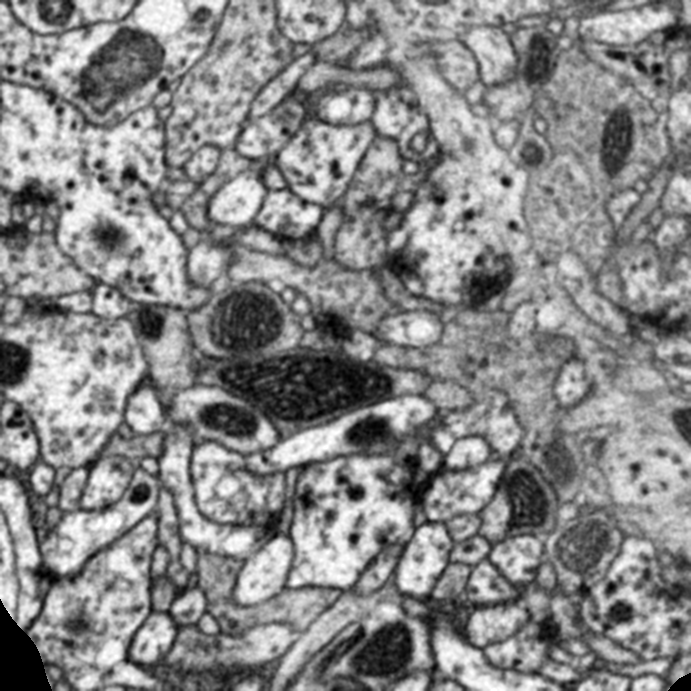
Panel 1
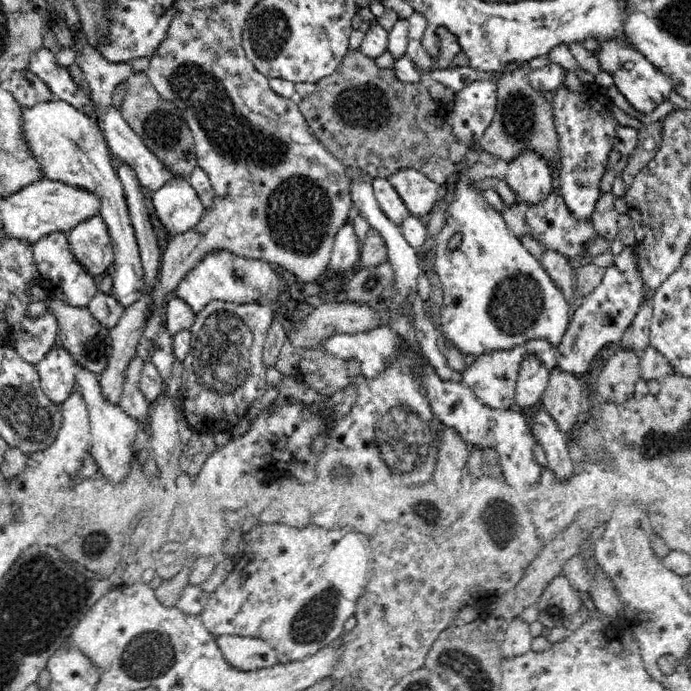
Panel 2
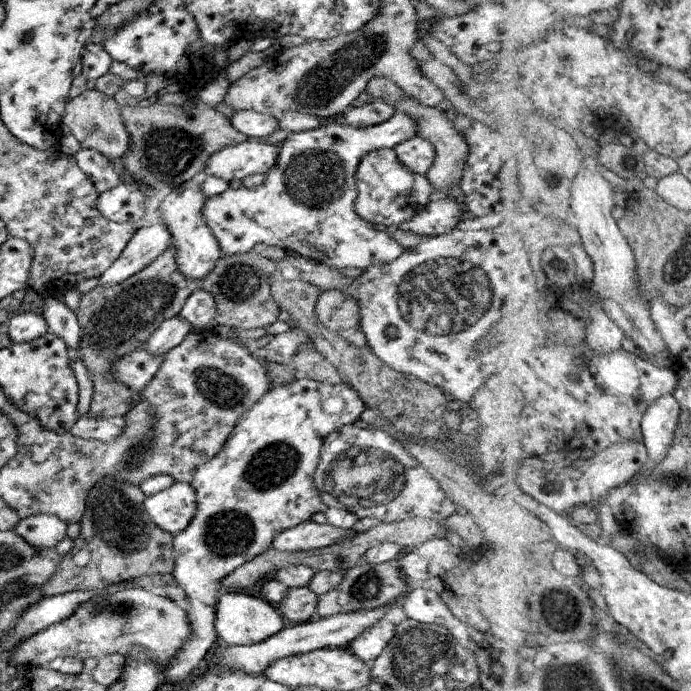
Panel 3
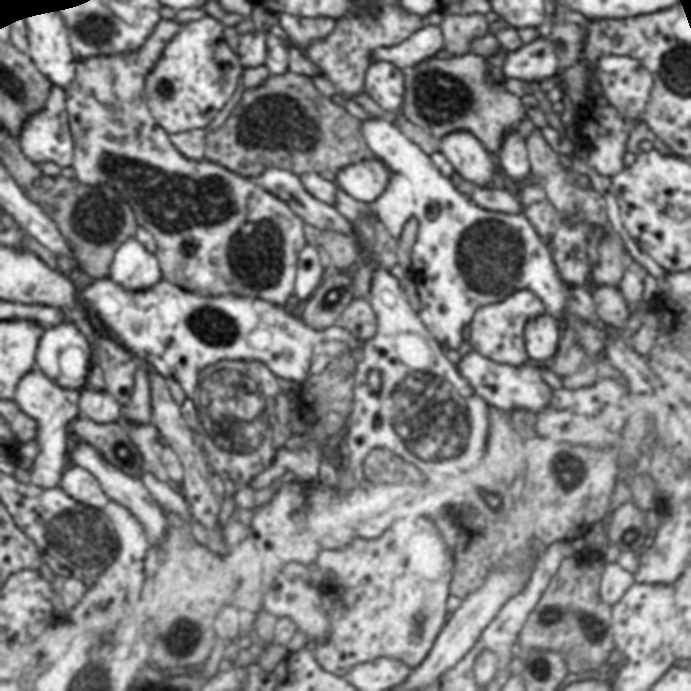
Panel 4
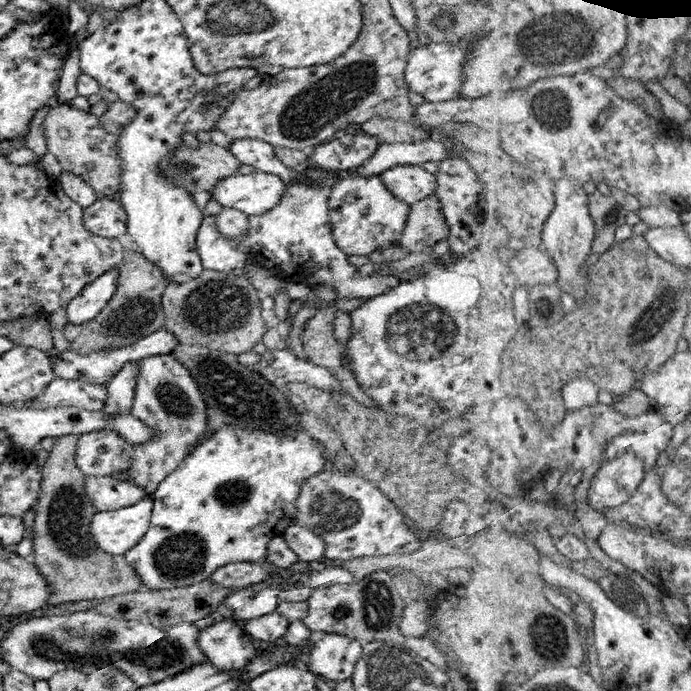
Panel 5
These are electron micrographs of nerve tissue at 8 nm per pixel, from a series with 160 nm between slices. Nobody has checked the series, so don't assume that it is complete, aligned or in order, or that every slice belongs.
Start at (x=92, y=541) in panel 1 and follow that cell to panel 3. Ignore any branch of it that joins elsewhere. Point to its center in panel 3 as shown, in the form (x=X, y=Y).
(x=136, y=370)

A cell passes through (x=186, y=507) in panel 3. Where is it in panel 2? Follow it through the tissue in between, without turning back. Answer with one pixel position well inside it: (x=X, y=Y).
(x=177, y=208)

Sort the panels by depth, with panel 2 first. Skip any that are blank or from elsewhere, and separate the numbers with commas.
2, 4, 3, 5, 1

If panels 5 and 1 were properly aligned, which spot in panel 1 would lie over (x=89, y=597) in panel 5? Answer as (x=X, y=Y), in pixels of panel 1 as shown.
(x=289, y=637)

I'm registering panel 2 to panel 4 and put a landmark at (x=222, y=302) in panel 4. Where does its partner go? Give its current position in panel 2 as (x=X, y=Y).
(x=250, y=246)

